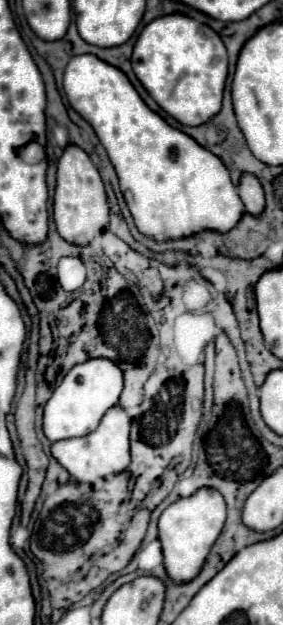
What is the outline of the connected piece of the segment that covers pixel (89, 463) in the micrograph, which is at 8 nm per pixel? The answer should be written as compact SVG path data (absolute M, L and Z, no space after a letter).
M119 405L107 411L101 419L99 427L85 437L79 439L63 439L51 445L51 455L63 465L75 483L95 483L97 479L105 479L109 475L123 473L129 467L130 459L130 428L131 421L127 411Z

